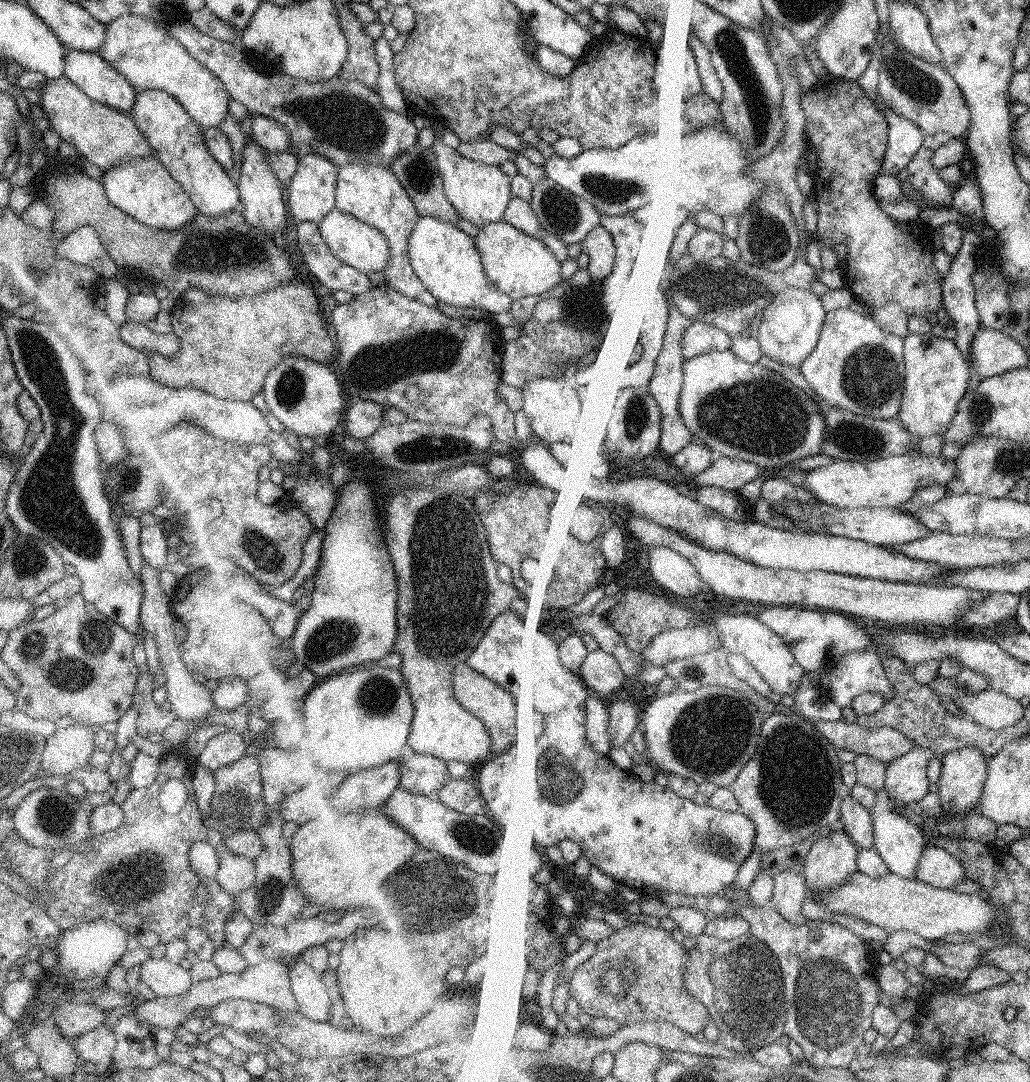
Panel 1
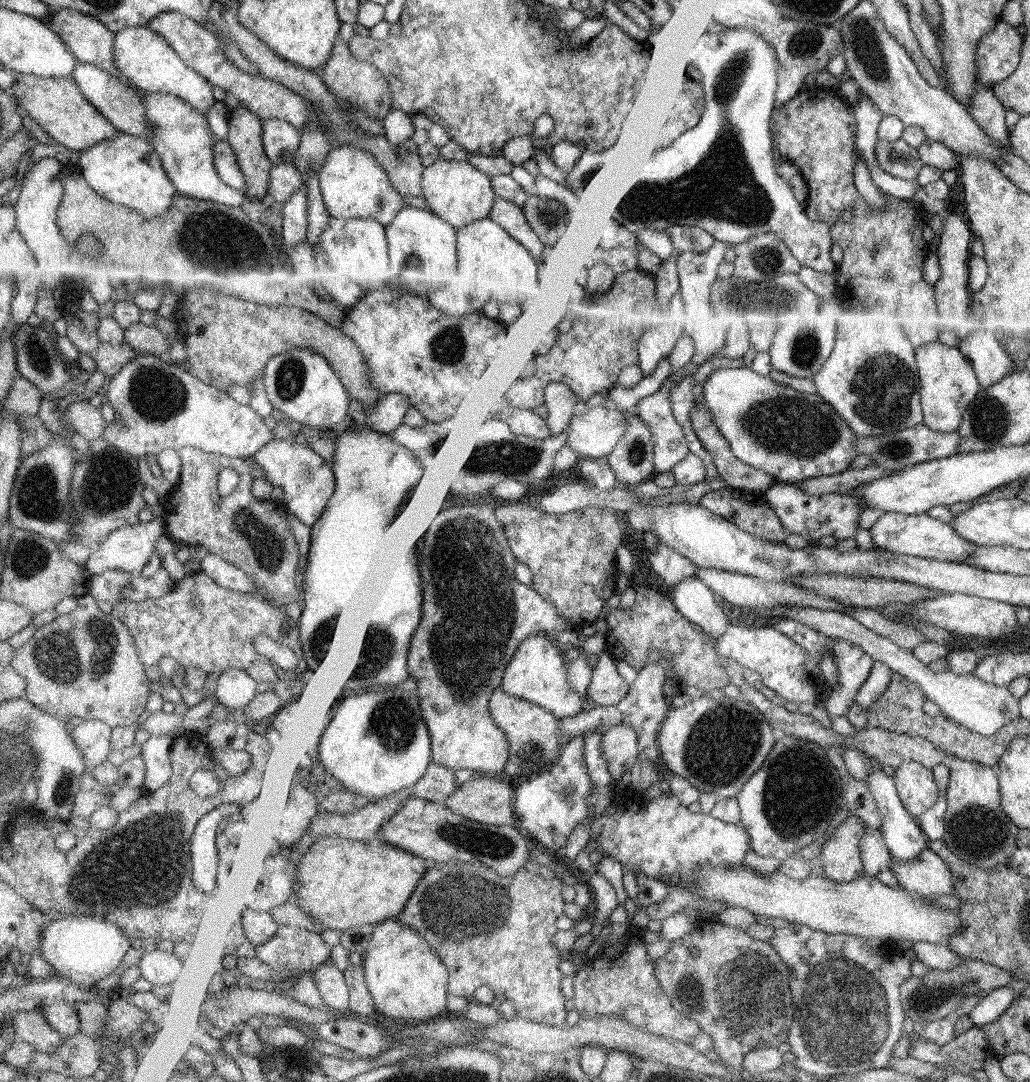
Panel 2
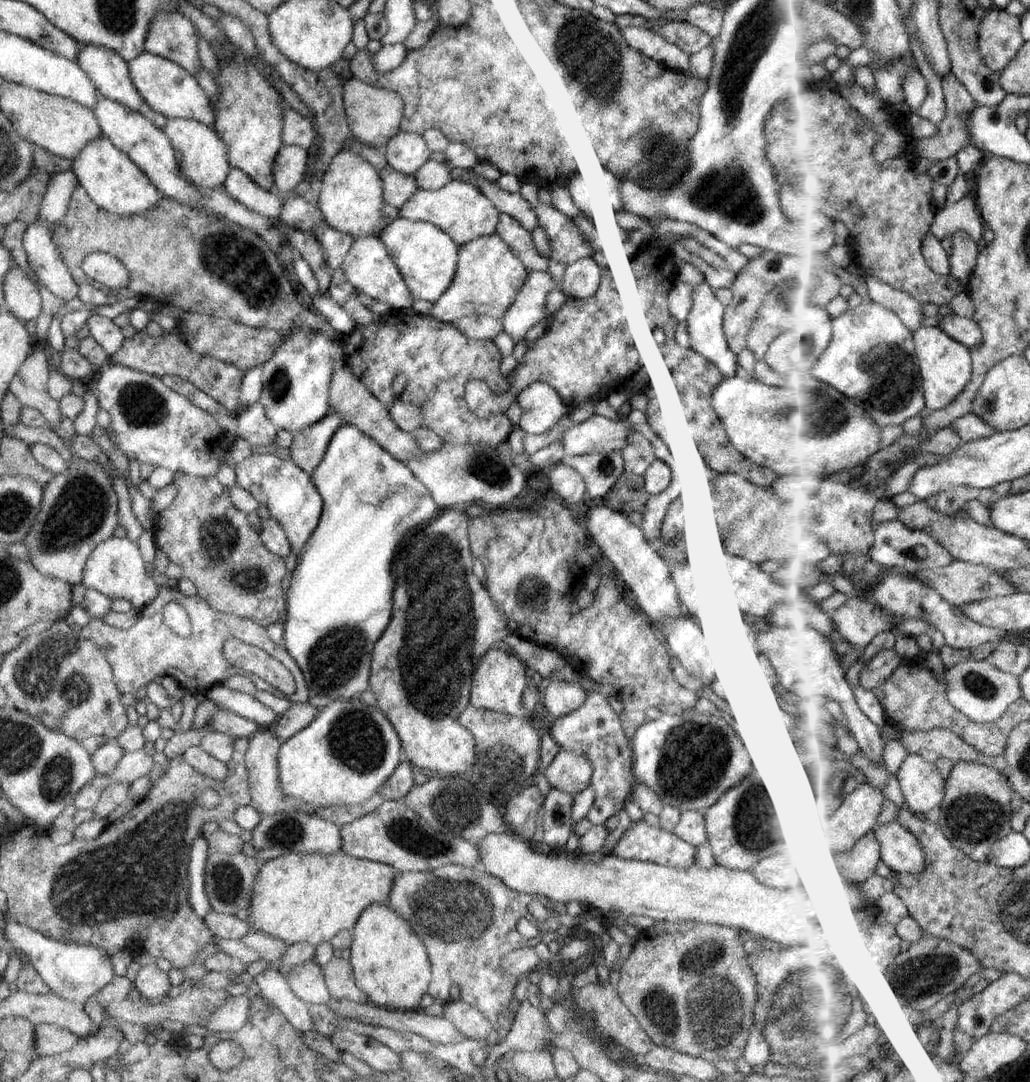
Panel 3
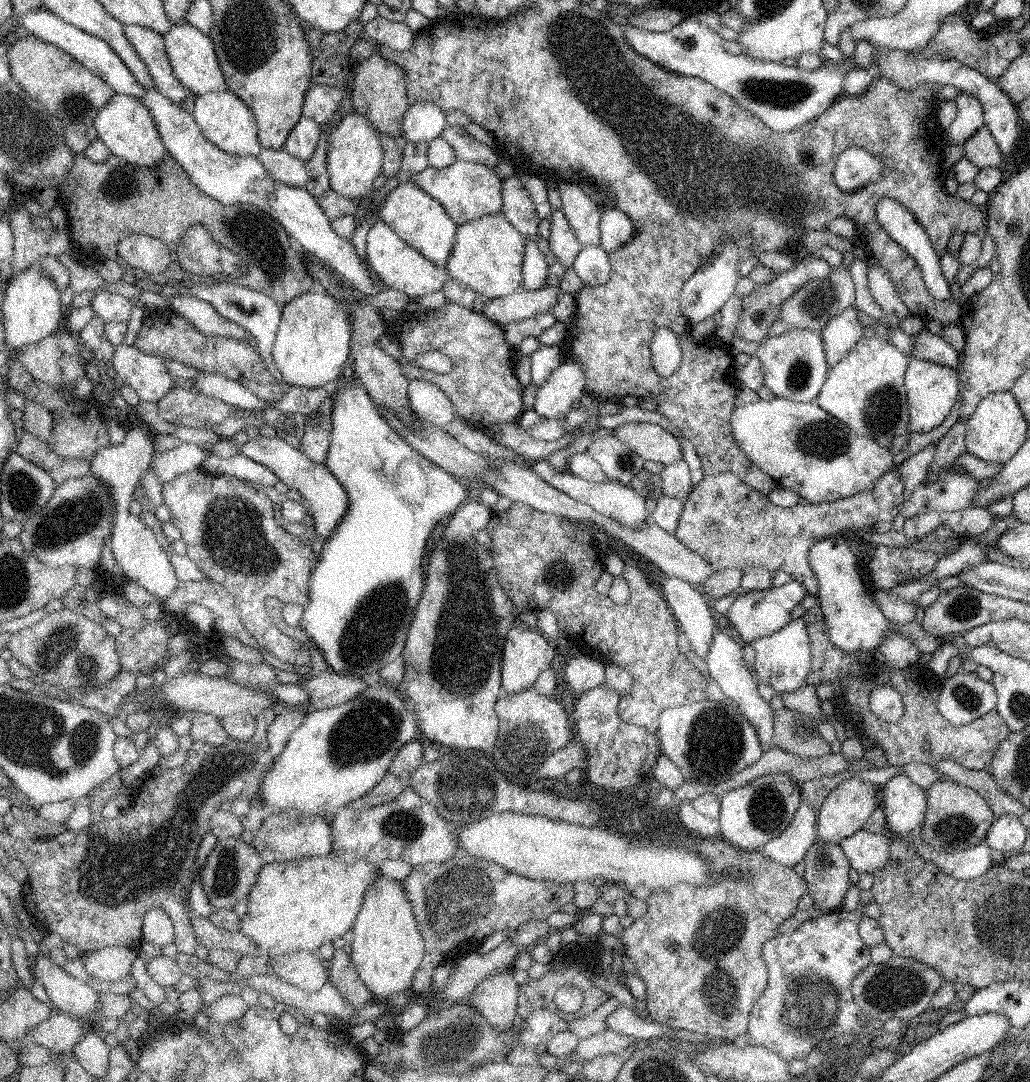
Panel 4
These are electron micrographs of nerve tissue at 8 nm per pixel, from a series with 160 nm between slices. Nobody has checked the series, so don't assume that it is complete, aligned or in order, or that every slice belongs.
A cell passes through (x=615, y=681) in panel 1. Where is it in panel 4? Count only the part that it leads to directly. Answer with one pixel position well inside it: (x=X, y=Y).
(x=584, y=674)

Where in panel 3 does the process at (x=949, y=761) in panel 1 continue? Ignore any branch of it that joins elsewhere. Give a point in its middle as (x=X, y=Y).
(x=976, y=809)

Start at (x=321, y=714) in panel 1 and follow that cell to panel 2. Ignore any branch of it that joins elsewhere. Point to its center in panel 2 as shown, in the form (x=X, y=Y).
(x=379, y=745)

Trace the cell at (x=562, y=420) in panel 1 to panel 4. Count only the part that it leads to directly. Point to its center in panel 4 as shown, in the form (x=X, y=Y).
(x=654, y=444)

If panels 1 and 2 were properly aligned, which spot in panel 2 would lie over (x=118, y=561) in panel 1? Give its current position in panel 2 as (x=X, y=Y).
(x=129, y=556)

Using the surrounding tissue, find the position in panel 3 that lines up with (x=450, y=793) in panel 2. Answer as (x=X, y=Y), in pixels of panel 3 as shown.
(x=423, y=797)

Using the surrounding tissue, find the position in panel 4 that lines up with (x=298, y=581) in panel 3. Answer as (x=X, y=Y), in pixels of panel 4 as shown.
(x=319, y=557)

